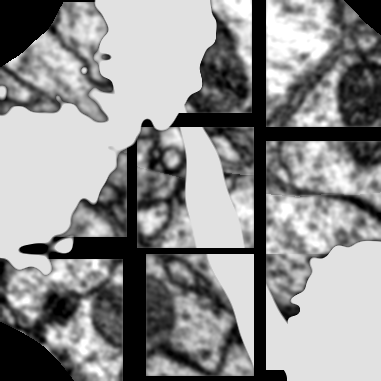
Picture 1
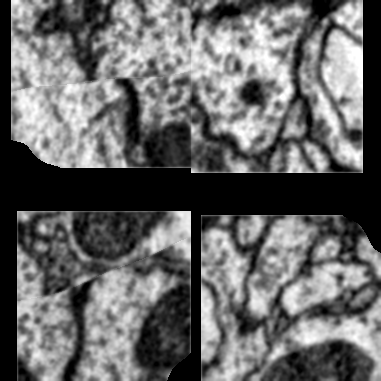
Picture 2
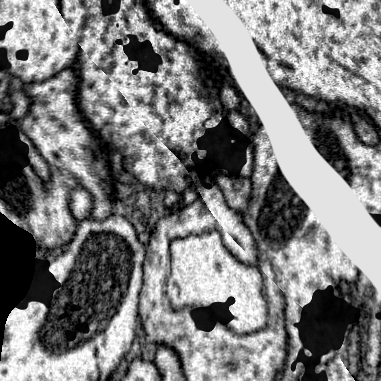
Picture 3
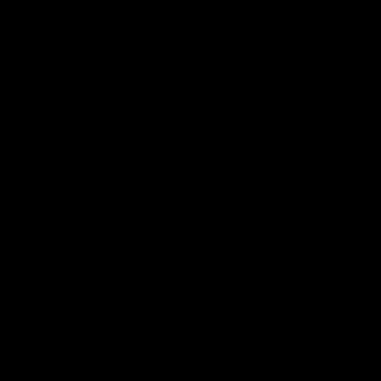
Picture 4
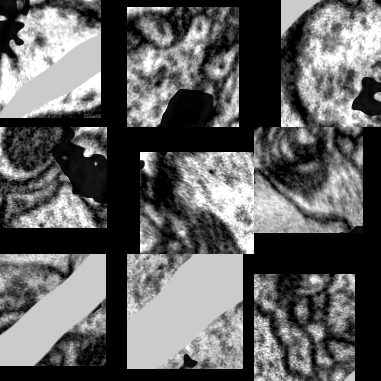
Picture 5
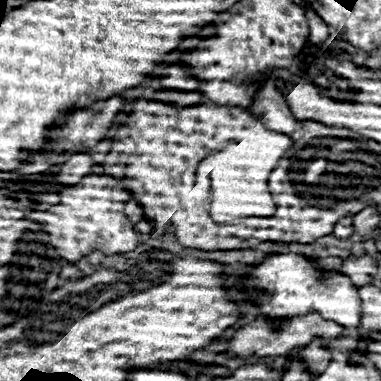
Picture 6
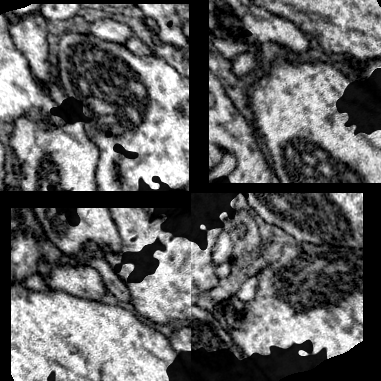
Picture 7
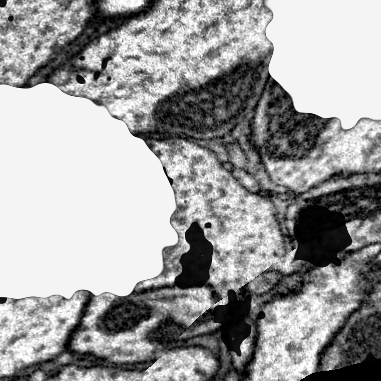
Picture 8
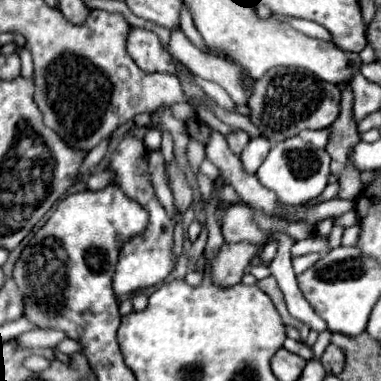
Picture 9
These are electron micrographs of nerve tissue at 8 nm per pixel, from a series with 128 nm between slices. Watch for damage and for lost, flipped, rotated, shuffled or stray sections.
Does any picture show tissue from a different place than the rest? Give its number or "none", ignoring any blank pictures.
9

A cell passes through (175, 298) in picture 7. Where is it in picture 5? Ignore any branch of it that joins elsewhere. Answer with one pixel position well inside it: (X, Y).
(306, 131)

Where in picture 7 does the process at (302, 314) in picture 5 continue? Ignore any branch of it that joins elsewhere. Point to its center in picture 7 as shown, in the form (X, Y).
(85, 282)

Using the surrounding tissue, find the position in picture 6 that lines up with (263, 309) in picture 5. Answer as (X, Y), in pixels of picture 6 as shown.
(164, 56)

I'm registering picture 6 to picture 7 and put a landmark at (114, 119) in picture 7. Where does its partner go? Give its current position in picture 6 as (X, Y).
(307, 158)

